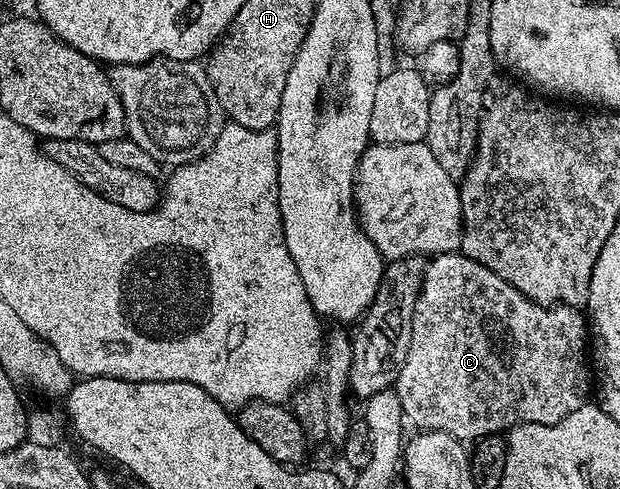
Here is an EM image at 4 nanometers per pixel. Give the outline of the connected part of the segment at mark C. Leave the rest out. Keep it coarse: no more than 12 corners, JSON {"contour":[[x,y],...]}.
{"contour":[[430,257],[395,389],[462,440],[590,401],[586,315]]}

